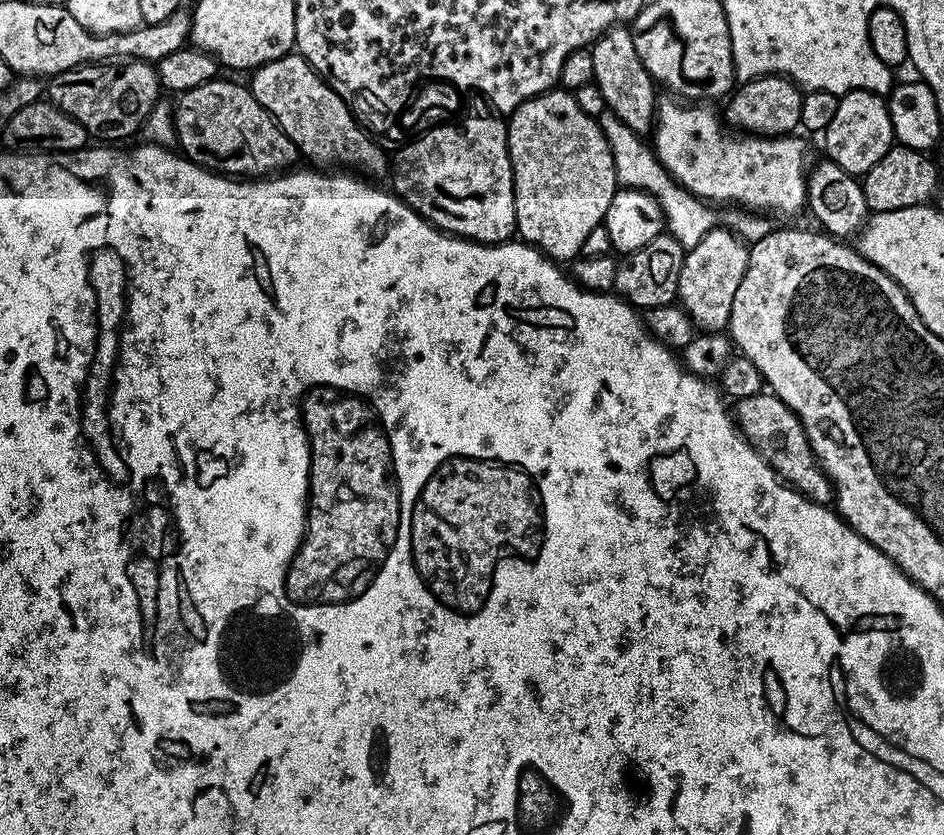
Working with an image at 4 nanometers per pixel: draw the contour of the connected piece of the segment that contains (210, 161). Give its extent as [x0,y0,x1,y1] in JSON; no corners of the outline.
[174,78,298,174]

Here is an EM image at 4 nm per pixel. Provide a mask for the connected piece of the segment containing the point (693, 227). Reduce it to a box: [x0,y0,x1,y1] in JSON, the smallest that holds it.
[602,118,717,250]

